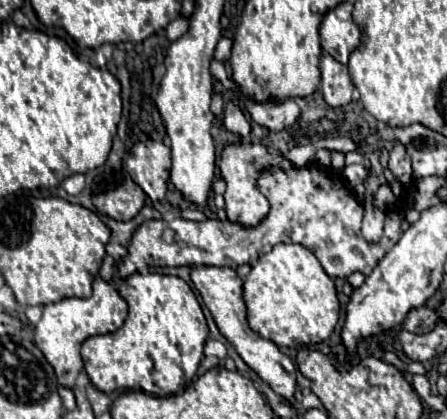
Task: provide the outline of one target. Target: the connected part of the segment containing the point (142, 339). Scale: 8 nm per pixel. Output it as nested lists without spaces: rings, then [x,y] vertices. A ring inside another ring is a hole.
[[[131,274],[119,284],[119,294],[129,306],[125,324],[111,334],[91,336],[83,342],[85,372],[101,392],[143,390],[155,396],[175,394],[193,380],[209,336],[203,310],[189,288],[177,276]]]

